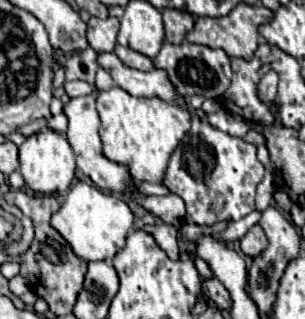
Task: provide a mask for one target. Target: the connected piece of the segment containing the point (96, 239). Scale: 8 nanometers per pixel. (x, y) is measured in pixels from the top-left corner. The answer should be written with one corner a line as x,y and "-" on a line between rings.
75,182
69,188
61,208
51,216
51,226
71,244
79,258
87,262
111,260
125,246
125,238
133,226
133,212
123,198
105,194
85,182

